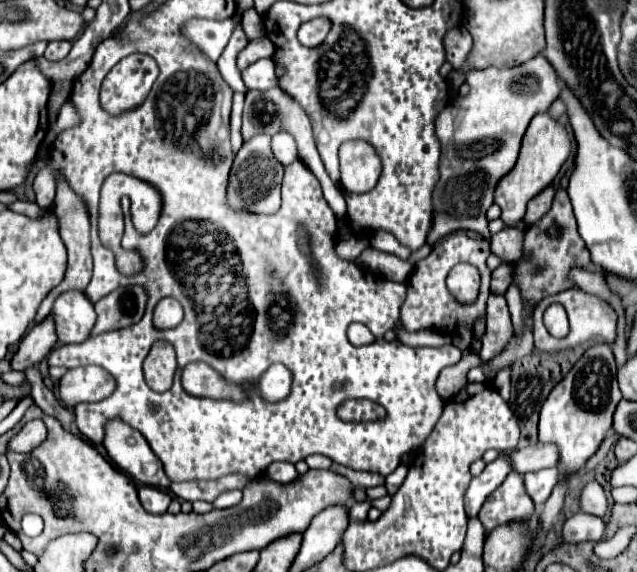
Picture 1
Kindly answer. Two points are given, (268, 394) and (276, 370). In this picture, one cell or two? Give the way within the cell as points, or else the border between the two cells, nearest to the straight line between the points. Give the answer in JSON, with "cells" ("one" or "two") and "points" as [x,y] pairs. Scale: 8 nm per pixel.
{"cells":"one","points":[[274,382]]}

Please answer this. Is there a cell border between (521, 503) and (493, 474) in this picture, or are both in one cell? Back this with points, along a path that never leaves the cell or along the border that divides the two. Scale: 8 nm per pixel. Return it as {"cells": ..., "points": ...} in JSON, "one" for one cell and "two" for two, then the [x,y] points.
{"cells":"two","points":[[478,517],[485,500],[503,483],[507,474],[512,471]]}

